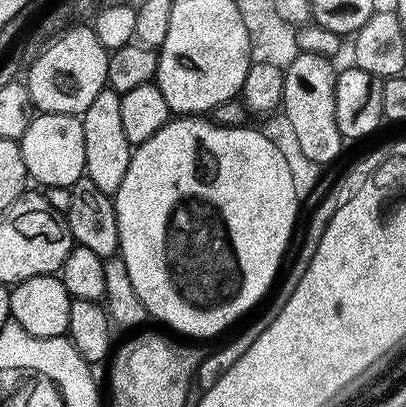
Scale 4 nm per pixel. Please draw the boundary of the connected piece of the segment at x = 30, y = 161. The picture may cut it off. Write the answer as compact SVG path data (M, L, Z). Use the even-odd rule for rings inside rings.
M39 112L32 115L27 122L25 134L18 141L23 161L27 167L28 177L32 181L43 184L44 189L70 188L72 184L84 179L85 166L85 134L83 121L79 116L69 114L53 114Z

